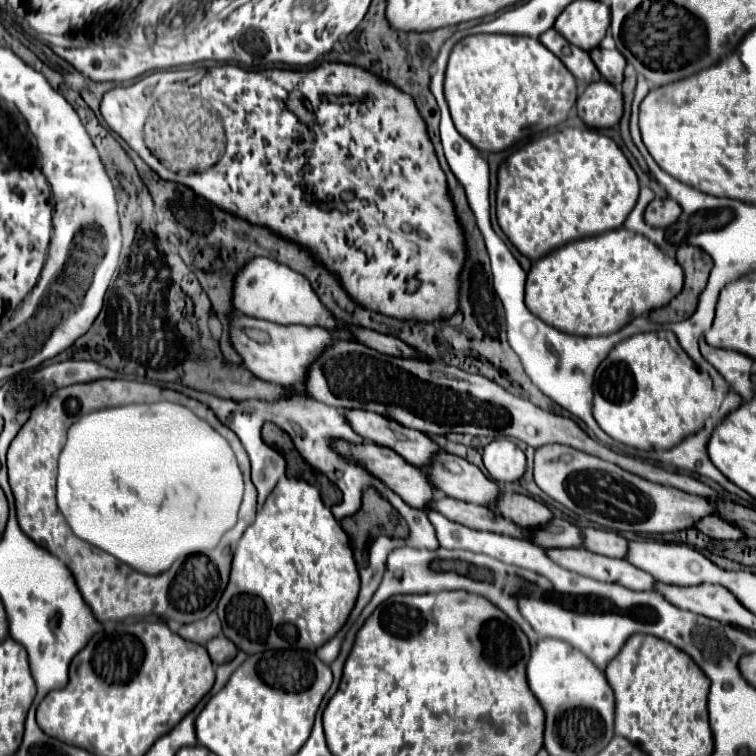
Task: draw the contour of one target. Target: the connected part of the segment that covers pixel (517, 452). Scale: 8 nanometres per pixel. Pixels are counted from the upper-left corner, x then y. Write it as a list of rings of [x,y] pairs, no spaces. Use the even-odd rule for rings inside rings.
[[[498,438],[484,448],[484,466],[496,482],[516,482],[526,470],[526,456],[512,440]]]

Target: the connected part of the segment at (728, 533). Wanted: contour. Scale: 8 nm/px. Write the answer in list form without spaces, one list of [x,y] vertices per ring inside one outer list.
[[[708,514],[704,518],[700,518],[696,524],[694,524],[696,530],[700,530],[702,534],[710,536],[710,538],[716,538],[716,540],[740,540],[744,538],[742,530],[738,530],[736,526],[724,522],[720,516],[716,514]]]

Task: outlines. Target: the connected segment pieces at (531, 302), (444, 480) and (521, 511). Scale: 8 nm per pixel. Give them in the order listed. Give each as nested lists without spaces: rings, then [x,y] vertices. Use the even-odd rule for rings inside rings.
[[[618,228],[570,242],[536,260],[526,280],[526,306],[566,334],[604,336],[618,332],[644,312],[666,306],[682,286],[684,272],[676,260],[664,256],[646,236]]]
[[[444,450],[436,458],[436,464],[424,468],[424,472],[438,492],[456,500],[488,506],[500,496],[498,486],[486,478],[478,466]]]
[[[504,492],[494,510],[498,510],[502,516],[508,516],[508,520],[516,520],[516,524],[522,528],[538,528],[552,518],[552,512],[544,504],[516,492]]]

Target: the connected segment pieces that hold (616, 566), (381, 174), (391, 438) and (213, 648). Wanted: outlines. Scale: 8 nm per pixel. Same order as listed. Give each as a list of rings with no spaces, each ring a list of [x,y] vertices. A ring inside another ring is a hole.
[[[554,548],[546,554],[558,566],[598,582],[614,582],[630,590],[652,590],[656,582],[648,572],[634,568],[626,560],[606,558],[594,552],[586,552],[584,548]]]
[[[324,62],[312,70],[280,70],[280,68],[272,68],[272,70],[262,70],[262,72],[246,72],[240,66],[234,64],[224,64],[224,66],[216,66],[216,68],[200,68],[200,70],[178,70],[178,72],[154,72],[130,86],[120,86],[120,88],[112,88],[110,92],[104,94],[100,112],[106,120],[106,124],[124,138],[124,142],[156,172],[160,174],[162,180],[170,180],[176,184],[184,184],[188,188],[192,188],[198,196],[206,198],[208,202],[216,204],[220,210],[238,216],[242,220],[248,220],[250,224],[256,226],[264,226],[264,228],[272,228],[272,232],[276,232],[276,236],[284,236],[286,240],[292,240],[294,244],[304,244],[304,248],[308,248],[308,252],[316,252],[316,256],[320,256],[320,260],[324,260],[324,264],[328,264],[328,268],[332,268],[332,272],[336,272],[336,276],[340,276],[340,284],[344,284],[344,290],[352,296],[354,302],[362,304],[362,308],[372,308],[372,312],[380,312],[382,316],[392,316],[398,320],[428,320],[428,322],[436,322],[436,320],[448,320],[448,316],[456,314],[456,280],[460,280],[460,264],[464,264],[464,230],[460,228],[460,222],[456,220],[456,208],[452,204],[452,196],[448,196],[448,184],[446,184],[446,176],[438,164],[436,158],[436,150],[432,146],[432,140],[428,136],[428,128],[424,118],[420,116],[416,102],[412,96],[400,92],[394,84],[388,84],[388,80],[380,80],[380,76],[372,76],[372,72],[364,72],[364,68],[356,68],[354,64],[336,64],[336,62]],[[164,92],[190,92],[196,94],[204,100],[208,100],[222,116],[224,120],[224,128],[226,128],[226,154],[222,156],[222,160],[218,164],[214,164],[210,170],[202,172],[202,174],[178,174],[168,170],[160,160],[156,160],[150,150],[144,144],[142,138],[142,126],[150,114],[150,108],[154,104],[154,100],[158,98],[158,94]],[[292,92],[300,92],[304,98],[304,106],[308,106],[310,112],[316,114],[316,124],[312,126],[304,126],[300,124],[300,120],[286,110],[286,102],[290,98]],[[308,94],[328,94],[322,100],[308,100]],[[352,192],[350,200],[344,200],[344,194]]]
[[[346,410],[344,418],[348,420],[348,424],[352,424],[352,428],[356,428],[356,434],[364,436],[364,440],[392,448],[398,456],[402,456],[404,460],[408,460],[410,464],[414,464],[416,468],[424,468],[432,462],[432,456],[440,450],[426,434],[412,430],[412,428],[404,428],[402,424],[396,424],[394,420],[388,420],[386,416],[376,416],[376,412],[360,412],[360,410]]]
[[[216,636],[212,638],[208,644],[206,644],[206,650],[214,662],[214,666],[218,664],[224,664],[224,662],[230,662],[234,656],[236,656],[236,646],[226,638],[226,636]]]

